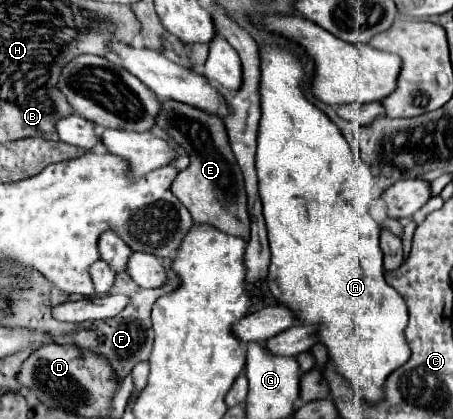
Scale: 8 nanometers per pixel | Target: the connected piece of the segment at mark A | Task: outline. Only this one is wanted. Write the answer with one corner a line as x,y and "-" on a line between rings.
258,45
258,55
262,117
258,125
256,175
272,251
268,271
270,291
282,305
290,305
298,313
300,323
322,325
318,341
328,347
328,357
334,361
336,371
356,387
362,401
380,401
386,377
408,361
410,349
404,341
406,305
384,281
382,251
378,245
380,225
368,213
374,183
372,169
356,157
330,117
304,97
304,59
280,45

